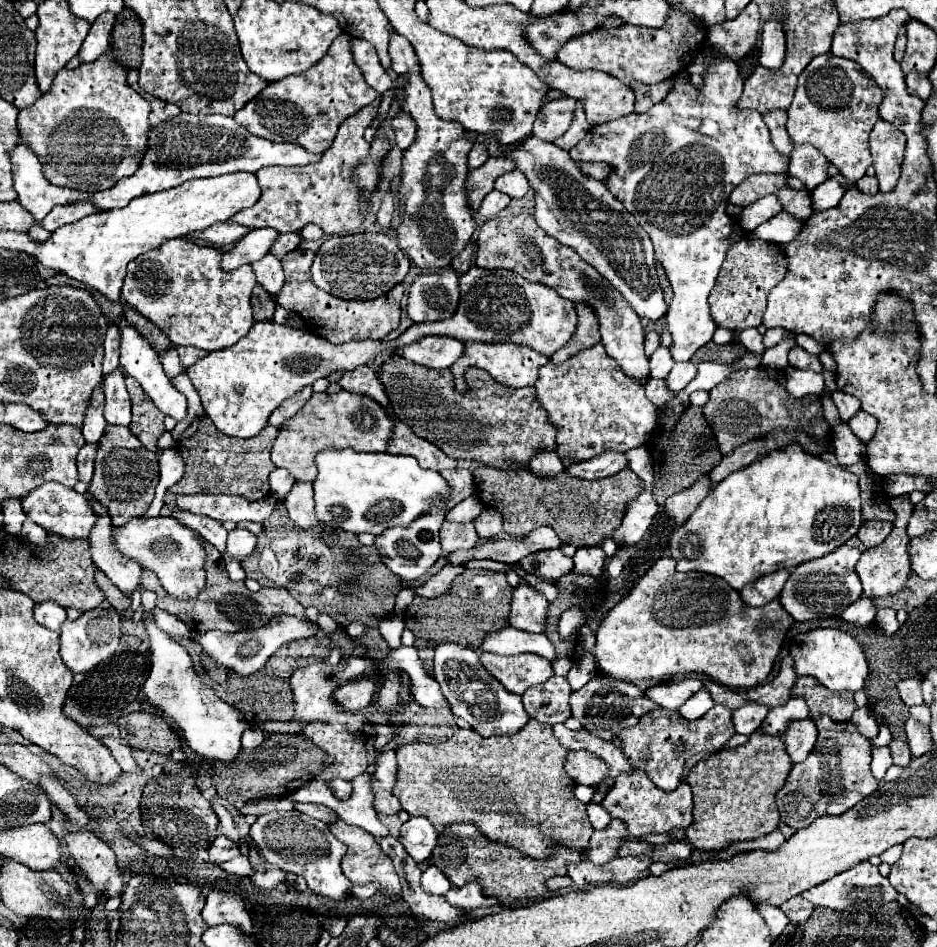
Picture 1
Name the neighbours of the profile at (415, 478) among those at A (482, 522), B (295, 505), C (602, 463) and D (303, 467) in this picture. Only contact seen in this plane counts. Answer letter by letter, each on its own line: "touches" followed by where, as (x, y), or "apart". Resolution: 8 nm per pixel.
A: apart
B: touches (313, 503)
C: apart
D: touches (341, 448)

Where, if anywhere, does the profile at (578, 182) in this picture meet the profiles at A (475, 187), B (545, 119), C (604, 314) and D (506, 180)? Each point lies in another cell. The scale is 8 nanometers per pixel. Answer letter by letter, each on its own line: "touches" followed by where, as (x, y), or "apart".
A: touches (511, 156)
B: touches (542, 139)
C: touches (589, 265)
D: touches (524, 175)

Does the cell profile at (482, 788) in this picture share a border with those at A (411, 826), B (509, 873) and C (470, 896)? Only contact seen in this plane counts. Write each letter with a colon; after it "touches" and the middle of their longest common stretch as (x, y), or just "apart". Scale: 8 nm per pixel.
A: touches (428, 820)
B: touches (509, 844)
C: apart

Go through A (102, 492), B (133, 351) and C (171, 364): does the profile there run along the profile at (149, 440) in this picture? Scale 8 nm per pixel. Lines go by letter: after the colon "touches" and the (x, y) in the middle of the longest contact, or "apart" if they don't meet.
A: touches (142, 442)
B: touches (147, 394)
C: apart

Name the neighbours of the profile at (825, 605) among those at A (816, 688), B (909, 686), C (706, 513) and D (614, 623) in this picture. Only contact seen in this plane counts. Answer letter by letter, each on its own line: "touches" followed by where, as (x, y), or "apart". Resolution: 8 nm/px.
A: apart
B: apart
C: touches (817, 557)
D: touches (786, 610)

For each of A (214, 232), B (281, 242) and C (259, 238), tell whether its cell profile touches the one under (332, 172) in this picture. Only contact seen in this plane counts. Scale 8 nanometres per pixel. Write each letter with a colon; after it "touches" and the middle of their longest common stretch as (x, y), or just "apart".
A: touches (241, 224)
B: touches (289, 232)
C: touches (267, 227)

